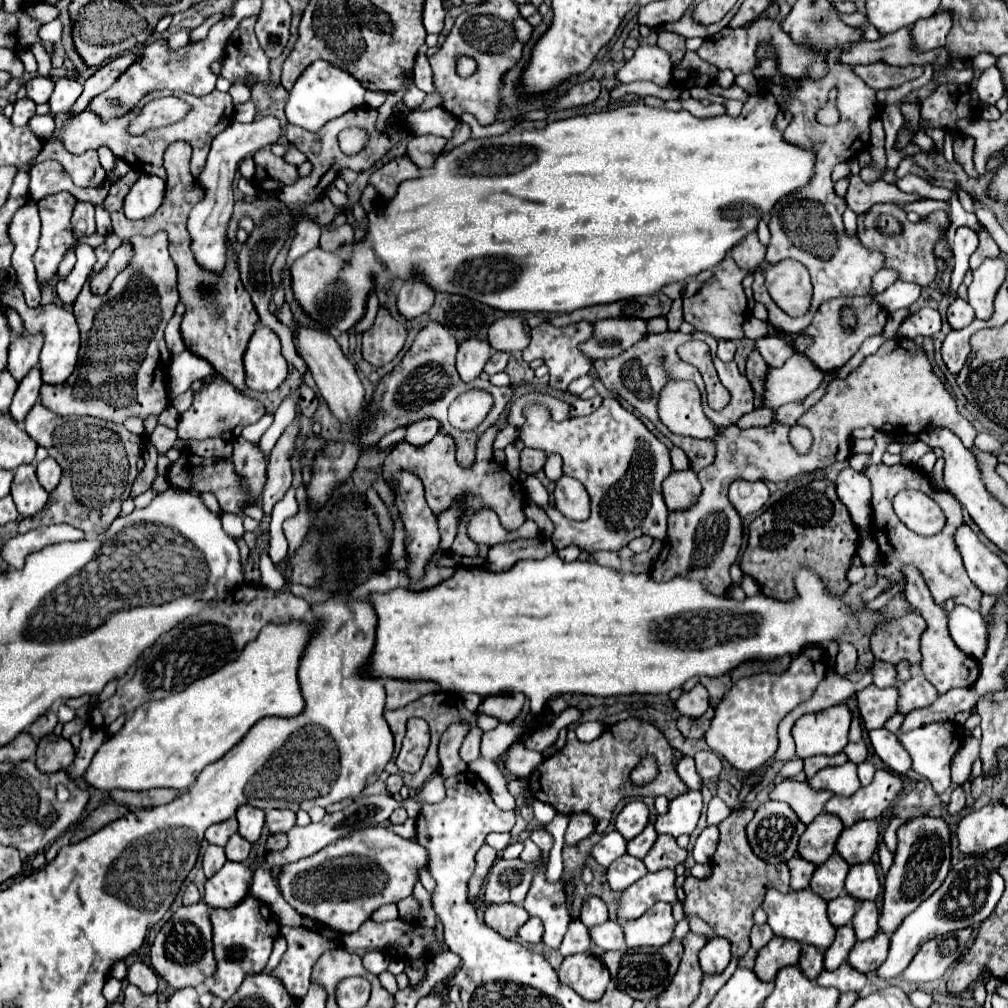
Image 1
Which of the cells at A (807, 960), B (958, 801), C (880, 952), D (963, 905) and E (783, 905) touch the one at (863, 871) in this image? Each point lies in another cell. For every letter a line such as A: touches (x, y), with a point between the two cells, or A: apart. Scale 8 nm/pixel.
A: apart
B: apart
C: apart
D: apart
E: apart

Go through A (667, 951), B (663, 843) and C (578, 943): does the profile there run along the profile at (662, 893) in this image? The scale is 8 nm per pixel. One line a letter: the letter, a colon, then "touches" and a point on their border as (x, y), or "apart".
A: apart
B: touches (660, 869)
C: apart

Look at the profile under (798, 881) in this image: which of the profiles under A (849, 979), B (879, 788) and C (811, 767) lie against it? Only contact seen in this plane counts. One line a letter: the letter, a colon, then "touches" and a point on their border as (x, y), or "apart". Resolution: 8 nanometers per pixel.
A: apart
B: apart
C: apart

